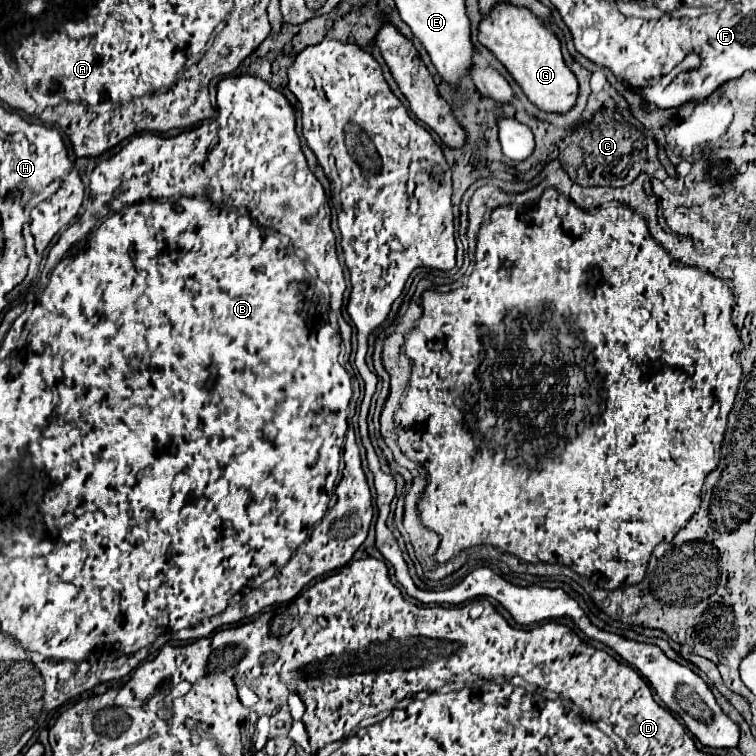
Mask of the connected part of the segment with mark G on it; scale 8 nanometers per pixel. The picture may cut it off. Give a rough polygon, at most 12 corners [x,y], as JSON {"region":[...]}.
{"region":[[494,6],[478,42],[540,110],[564,114],[578,80],[530,10]]}

